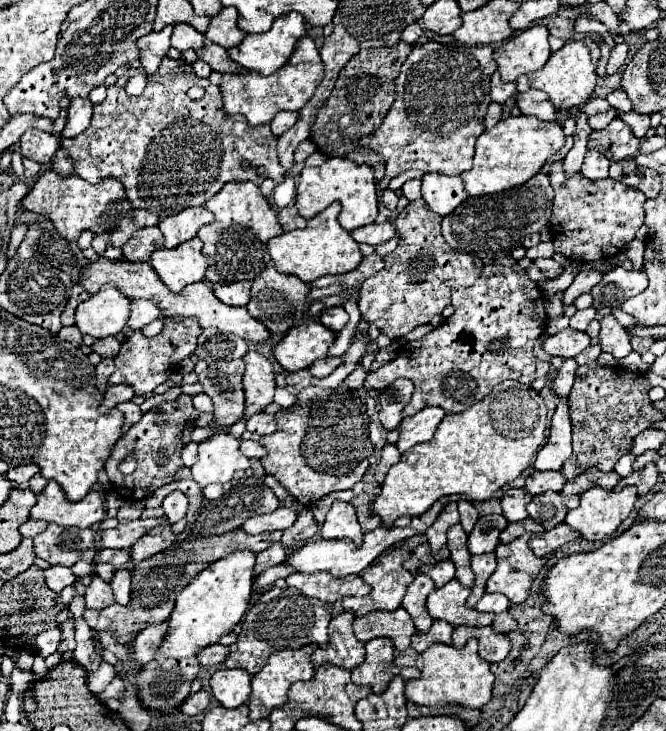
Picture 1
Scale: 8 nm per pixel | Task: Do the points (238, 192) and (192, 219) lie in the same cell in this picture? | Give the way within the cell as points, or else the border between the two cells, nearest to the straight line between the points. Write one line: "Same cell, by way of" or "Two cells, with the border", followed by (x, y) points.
Two cells, with the border (197, 236), (198, 231), (202, 227), (205, 227), (206, 225), (213, 223), (213, 220), (215, 219), (214, 214), (209, 209), (206, 209), (205, 206)

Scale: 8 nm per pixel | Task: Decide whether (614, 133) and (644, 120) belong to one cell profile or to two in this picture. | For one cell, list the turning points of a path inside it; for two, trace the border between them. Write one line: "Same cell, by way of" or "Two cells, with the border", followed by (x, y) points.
Two cells, with the border (617, 116), (620, 119), (622, 119), (622, 121), (626, 125), (630, 126), (632, 133), (636, 137), (638, 137), (638, 139), (642, 140)

